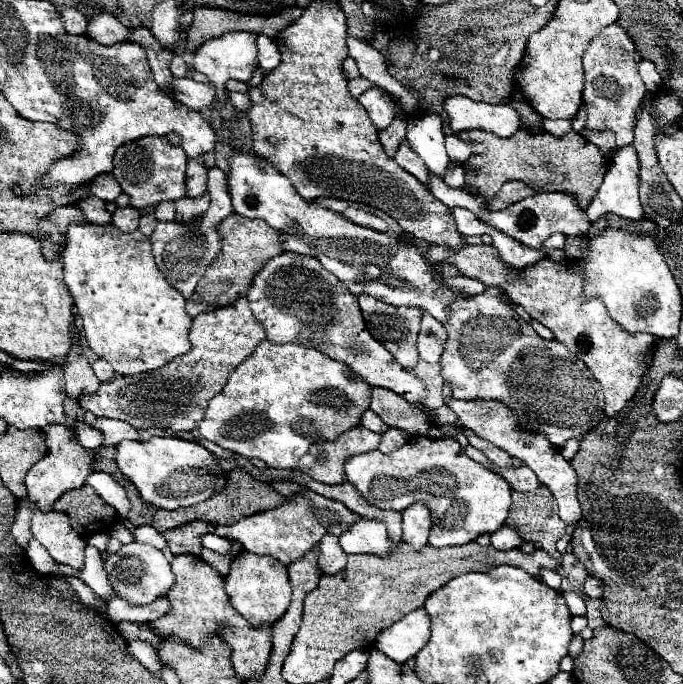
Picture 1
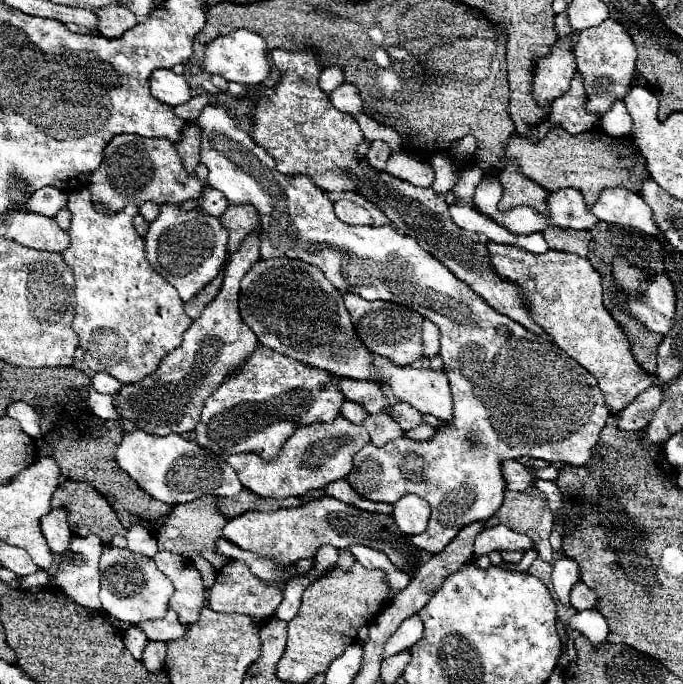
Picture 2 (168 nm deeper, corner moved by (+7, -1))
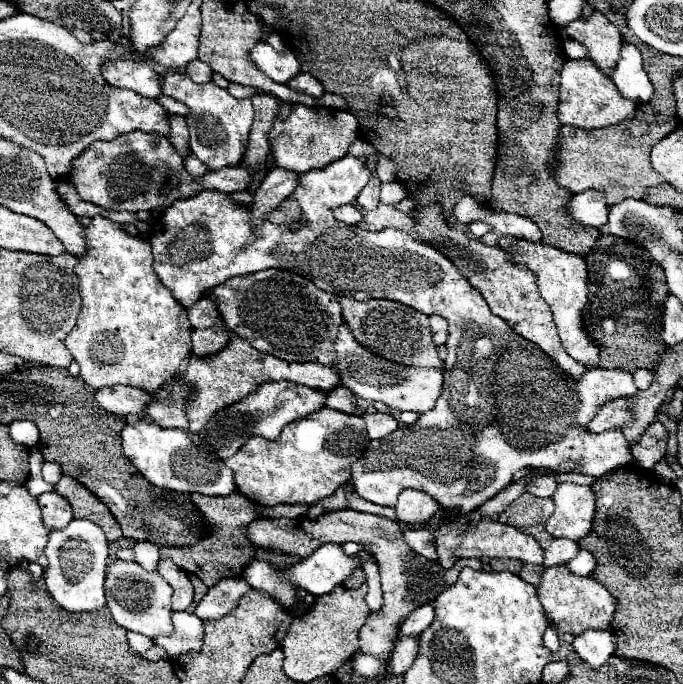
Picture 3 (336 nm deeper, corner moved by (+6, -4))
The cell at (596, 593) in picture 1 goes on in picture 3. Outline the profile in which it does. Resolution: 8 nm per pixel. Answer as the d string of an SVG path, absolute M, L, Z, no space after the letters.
M564 564L542 570L536 594L546 610L550 626L556 628L558 634L578 636L586 630L608 630L616 612L616 598L602 584L598 584L594 576L576 576L568 572L568 566Z

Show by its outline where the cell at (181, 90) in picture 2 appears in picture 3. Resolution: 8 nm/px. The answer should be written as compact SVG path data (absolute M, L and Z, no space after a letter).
M104 60L102 76L112 88L130 88L146 98L158 98L160 90L160 74L148 68L146 62L138 60Z

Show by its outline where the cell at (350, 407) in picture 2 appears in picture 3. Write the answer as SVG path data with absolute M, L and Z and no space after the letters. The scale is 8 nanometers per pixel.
M336 386L336 388L326 392L326 406L334 408L334 410L340 410L340 412L346 412L346 414L356 414L354 412L356 398L344 386Z

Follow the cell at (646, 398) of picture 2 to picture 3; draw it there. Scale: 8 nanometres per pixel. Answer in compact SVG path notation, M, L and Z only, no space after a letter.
M616 398L608 404L604 404L596 416L586 424L586 432L606 432L606 430L618 430L622 424L630 420L630 410L626 404L626 398Z

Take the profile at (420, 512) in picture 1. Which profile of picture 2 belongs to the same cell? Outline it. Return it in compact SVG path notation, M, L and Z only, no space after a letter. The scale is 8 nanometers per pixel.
M405 495L395 503L393 519L403 535L419 535L427 529L429 521L429 503L419 495Z

